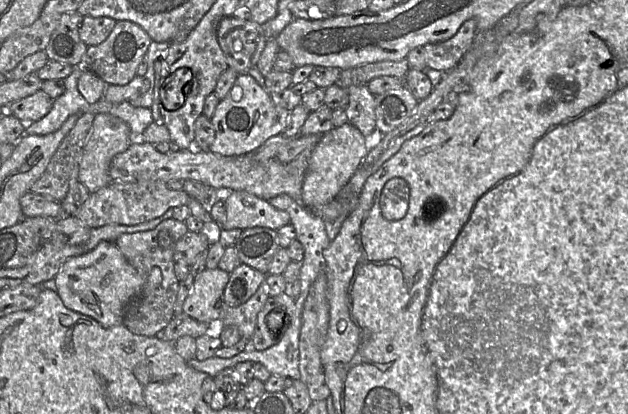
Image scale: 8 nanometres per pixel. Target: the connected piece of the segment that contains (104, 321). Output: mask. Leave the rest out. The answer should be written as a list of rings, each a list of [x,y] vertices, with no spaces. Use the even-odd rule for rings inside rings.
[[[101,241],[94,249],[68,259],[54,280],[56,292],[66,308],[93,318],[104,328],[123,325],[127,305],[140,294],[145,282],[117,245],[110,241]]]

